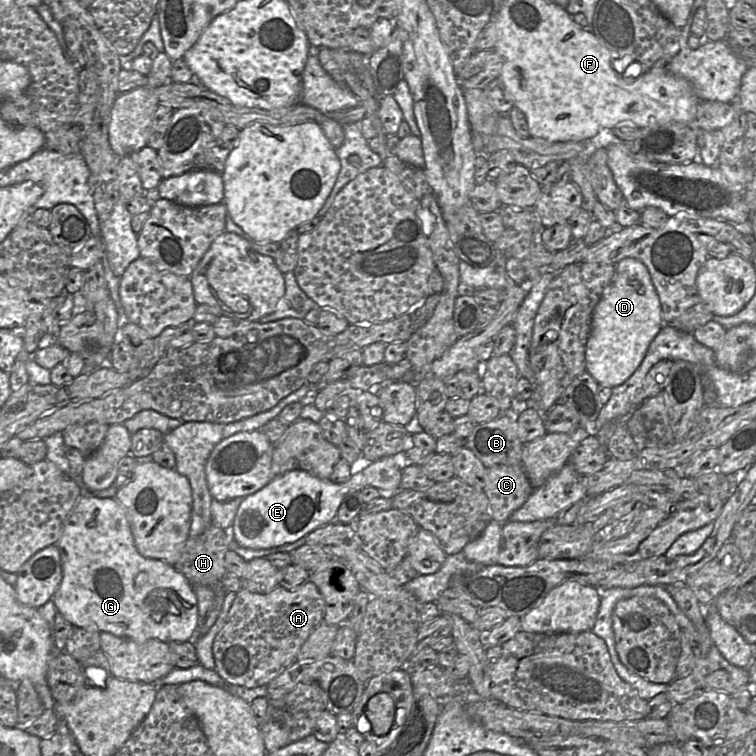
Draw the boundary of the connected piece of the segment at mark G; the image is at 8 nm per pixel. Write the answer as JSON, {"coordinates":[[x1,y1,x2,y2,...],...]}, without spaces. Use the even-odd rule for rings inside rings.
{"coordinates":[[82,493,56,545,61,554,62,581,53,601,58,612,73,627,106,631,139,643,152,638,167,643,186,642,196,636,200,616,194,587,173,566,162,560,145,558,138,552,126,512,116,498,99,498]]}

